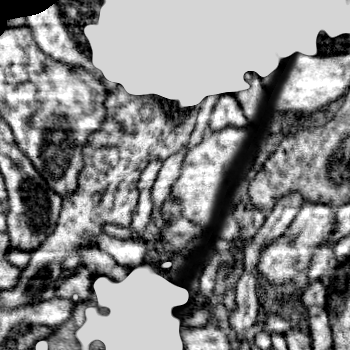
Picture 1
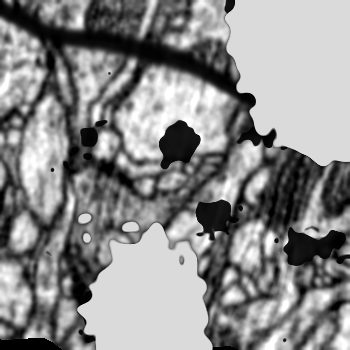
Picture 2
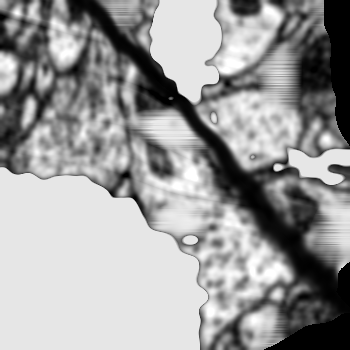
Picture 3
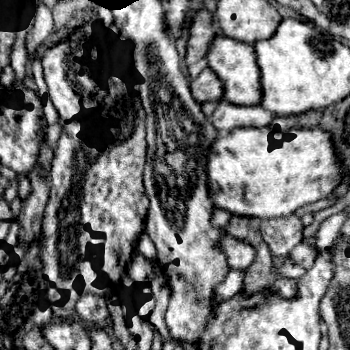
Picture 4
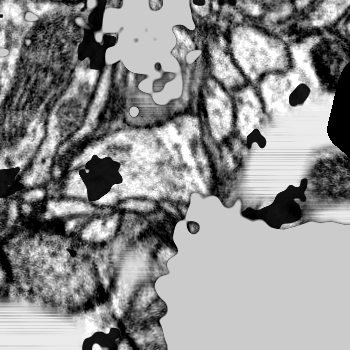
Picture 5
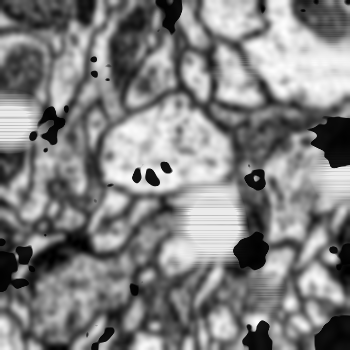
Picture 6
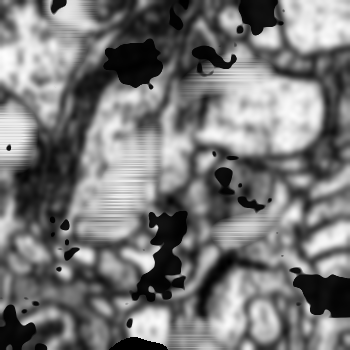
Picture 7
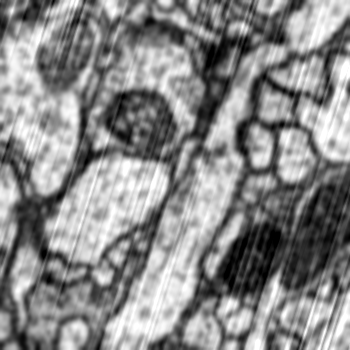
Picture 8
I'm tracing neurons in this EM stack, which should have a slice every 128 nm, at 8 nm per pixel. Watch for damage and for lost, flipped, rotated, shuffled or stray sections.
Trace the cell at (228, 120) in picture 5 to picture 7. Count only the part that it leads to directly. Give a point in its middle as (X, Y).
(230, 19)

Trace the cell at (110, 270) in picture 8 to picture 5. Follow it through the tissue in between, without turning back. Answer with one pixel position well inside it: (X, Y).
(72, 227)

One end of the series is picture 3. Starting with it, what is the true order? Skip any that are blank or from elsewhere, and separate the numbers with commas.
3, 4, 7, 1, 6, 5, 2, 8

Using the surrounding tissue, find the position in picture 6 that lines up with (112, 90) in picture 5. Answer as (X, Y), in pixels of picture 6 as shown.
(95, 93)

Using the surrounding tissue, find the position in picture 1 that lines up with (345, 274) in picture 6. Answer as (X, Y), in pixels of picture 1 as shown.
(323, 302)

